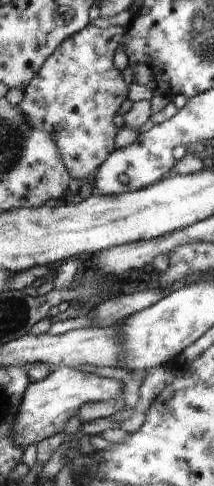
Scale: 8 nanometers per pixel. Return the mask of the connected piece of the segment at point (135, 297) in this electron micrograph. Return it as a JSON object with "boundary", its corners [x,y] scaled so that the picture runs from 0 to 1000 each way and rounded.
{"boundary":[[[673,595],[673,599],[626,599],[626,603],[575,603],[467,623],[449,636],[430,636],[444,652],[449,673],[514,673],[551,667],[565,658],[607,652],[636,640],[706,632],[762,611],[762,595]]]}

